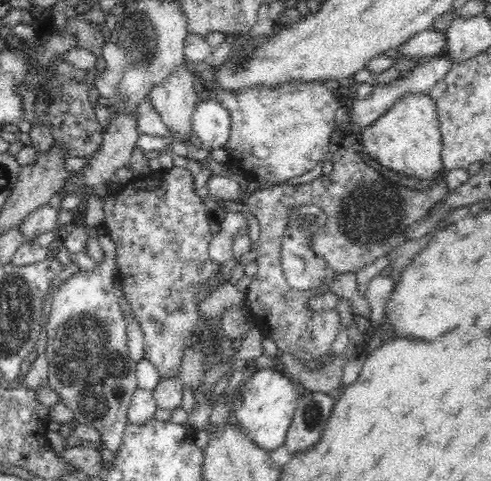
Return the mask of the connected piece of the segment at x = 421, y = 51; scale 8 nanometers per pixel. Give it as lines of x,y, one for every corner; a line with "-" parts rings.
430,28
412,36
408,42
400,46
396,54
402,54
408,59
423,56
433,57
446,51
446,42
444,32
438,32
434,28

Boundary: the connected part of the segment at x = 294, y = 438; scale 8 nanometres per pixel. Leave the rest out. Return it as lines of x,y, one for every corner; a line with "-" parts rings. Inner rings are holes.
313,392
308,396
300,395
292,424
289,427
288,435
284,442
291,454
297,453
298,451
305,451
307,448
319,442
320,435
322,435
324,428
327,426
326,422
328,422
332,415
335,401
335,396
322,392

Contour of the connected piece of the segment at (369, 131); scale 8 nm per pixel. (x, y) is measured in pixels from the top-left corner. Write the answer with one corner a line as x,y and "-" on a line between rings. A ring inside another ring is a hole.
406,94
374,124
362,128
361,142
366,154
402,176
432,180
442,174
443,136
439,127
436,100
426,94

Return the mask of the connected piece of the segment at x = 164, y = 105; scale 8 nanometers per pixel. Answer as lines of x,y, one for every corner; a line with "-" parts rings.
189,62
180,64
176,68
176,72
172,72
164,82
160,82
158,86
154,86
151,90
151,103
154,110
158,112
162,122
166,124
171,136
176,141
188,141
192,139
193,128
191,127
191,120
196,105
201,101
203,95
199,91
198,75
192,71
192,66

